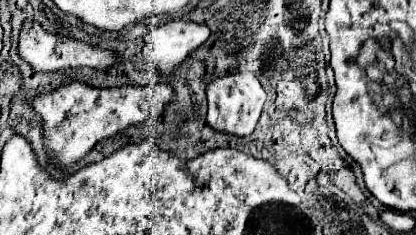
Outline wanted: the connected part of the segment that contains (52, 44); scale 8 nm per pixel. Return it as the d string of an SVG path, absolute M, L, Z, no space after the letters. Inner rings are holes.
M25 19L23 21L17 53L35 71L65 71L65 69L73 69L73 67L105 69L105 67L111 67L113 65L113 59L117 59L117 55L113 55L113 51L105 51L105 49L99 49L99 47L91 47L87 43L75 41L75 39L69 39L69 37L57 37L57 35L45 31L41 27L41 23L37 23L35 19Z

